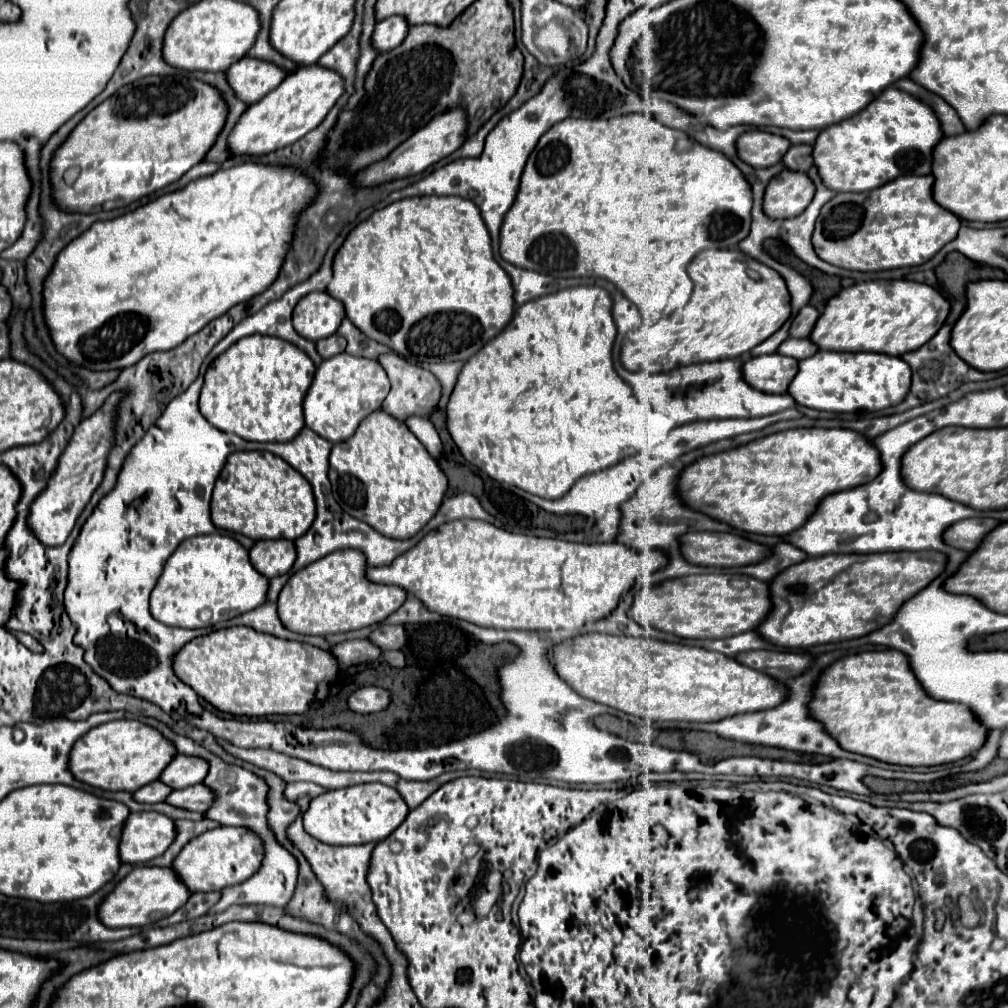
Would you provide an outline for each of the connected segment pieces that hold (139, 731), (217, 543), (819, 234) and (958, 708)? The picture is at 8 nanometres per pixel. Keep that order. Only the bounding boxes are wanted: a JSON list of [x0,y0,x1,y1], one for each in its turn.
[[68,720,174,792],[150,534,268,628],[812,174,960,272],[808,650,988,766]]

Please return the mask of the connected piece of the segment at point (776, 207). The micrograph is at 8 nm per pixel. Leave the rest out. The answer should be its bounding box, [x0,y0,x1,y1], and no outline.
[764,170,814,220]

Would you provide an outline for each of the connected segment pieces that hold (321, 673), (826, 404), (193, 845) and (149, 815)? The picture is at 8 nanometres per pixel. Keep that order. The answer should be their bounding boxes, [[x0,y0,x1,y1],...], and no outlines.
[[174,626,338,718],[788,350,910,412],[172,826,262,892],[120,812,174,864]]

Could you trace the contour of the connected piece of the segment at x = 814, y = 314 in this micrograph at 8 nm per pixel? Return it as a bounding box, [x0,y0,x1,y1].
[790,306,820,338]

